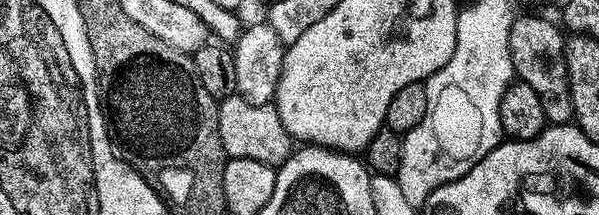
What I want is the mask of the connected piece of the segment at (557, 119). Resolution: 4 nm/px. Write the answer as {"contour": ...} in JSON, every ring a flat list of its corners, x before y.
{"contour":[[517,16,510,27,510,59,513,74,519,80,530,83,530,88,538,95,545,122,548,125,567,125,573,120,574,114,564,58,566,37,561,26,557,22,556,25,544,17]]}

